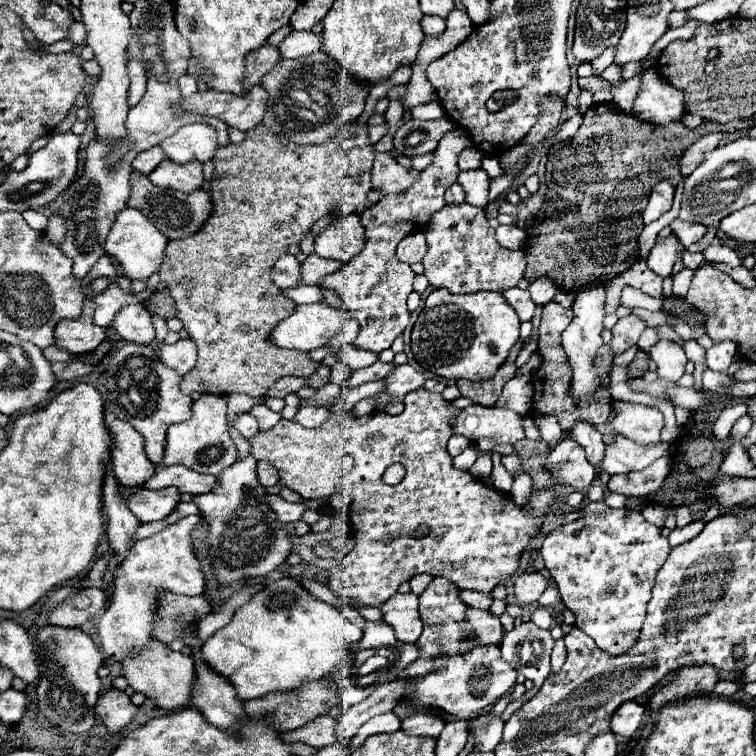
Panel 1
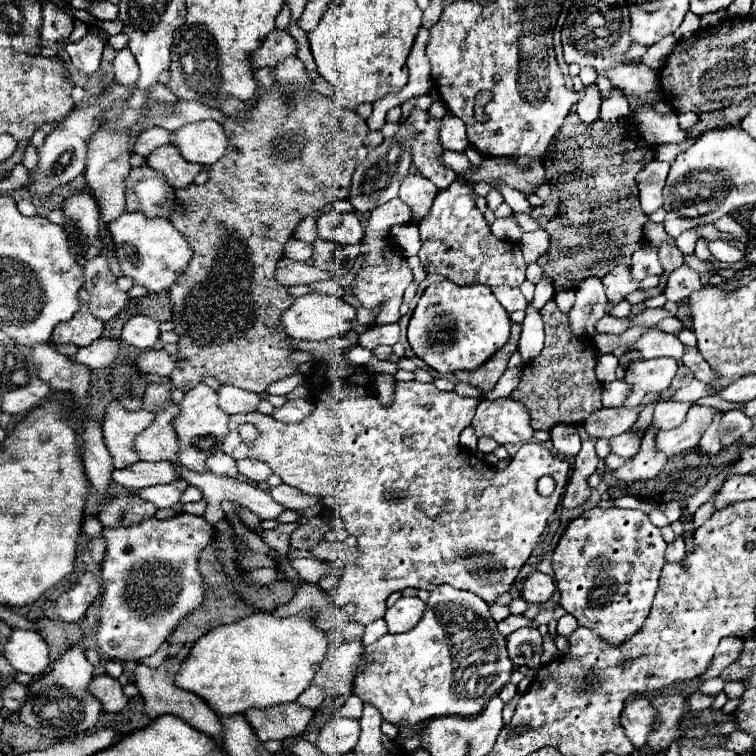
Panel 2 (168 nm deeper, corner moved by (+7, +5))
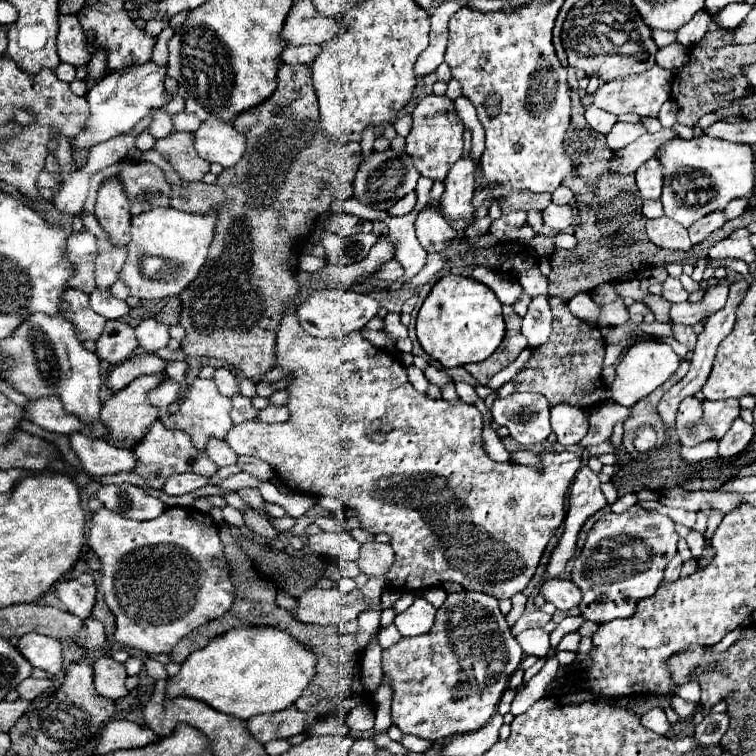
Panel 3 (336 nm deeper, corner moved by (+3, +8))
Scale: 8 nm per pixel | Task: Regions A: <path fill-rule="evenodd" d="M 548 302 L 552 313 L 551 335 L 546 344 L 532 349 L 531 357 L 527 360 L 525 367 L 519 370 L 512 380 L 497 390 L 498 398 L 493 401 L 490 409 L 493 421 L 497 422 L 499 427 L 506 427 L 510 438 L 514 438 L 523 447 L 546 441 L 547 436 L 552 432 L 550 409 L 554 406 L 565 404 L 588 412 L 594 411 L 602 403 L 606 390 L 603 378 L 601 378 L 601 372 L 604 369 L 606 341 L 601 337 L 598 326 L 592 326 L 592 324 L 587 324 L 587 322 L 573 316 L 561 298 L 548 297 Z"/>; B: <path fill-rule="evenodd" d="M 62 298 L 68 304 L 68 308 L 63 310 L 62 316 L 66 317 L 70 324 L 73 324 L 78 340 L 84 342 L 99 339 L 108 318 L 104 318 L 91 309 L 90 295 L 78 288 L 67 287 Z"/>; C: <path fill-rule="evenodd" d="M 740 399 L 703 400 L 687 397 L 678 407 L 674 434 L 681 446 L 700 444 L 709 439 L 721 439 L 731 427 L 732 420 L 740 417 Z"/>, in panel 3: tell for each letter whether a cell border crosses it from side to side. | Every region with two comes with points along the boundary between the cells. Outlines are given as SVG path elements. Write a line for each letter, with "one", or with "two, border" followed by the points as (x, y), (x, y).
A: two, border (498, 398), (513, 392), (538, 392), (544, 397), (550, 408)
B: one
C: two, border (702, 402), (702, 419), (714, 438)

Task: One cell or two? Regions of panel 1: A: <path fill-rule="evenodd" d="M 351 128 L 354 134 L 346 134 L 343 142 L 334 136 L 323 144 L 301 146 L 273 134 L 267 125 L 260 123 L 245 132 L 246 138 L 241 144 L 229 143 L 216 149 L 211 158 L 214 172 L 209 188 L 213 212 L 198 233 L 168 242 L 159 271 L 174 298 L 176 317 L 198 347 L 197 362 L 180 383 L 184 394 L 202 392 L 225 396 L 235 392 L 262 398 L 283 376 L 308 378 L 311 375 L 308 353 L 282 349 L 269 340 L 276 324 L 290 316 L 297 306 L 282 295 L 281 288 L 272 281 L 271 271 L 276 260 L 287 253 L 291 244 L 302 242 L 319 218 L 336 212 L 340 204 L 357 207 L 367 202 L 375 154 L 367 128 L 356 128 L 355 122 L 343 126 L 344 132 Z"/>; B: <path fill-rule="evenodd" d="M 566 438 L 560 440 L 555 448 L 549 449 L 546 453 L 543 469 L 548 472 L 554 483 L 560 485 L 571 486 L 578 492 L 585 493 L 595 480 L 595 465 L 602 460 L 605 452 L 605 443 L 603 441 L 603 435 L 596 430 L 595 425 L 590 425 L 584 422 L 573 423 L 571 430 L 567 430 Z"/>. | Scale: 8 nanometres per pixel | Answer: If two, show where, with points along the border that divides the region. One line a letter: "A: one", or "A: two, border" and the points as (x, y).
A: one
B: two, border (566, 438), (573, 439), (582, 448), (588, 462), (594, 465)

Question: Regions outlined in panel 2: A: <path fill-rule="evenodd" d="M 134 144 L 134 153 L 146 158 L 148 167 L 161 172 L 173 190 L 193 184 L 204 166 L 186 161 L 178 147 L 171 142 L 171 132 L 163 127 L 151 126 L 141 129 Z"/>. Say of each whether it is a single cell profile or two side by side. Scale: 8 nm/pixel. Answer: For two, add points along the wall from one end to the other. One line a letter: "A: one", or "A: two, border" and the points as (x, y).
A: two, border (171, 142), (154, 148), (145, 157)

